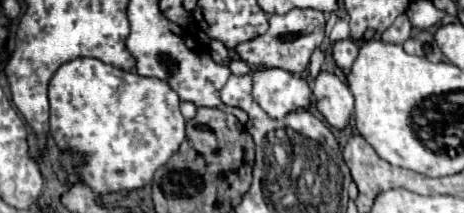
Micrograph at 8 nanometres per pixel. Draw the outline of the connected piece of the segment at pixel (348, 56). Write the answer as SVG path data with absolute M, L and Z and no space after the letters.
M347 38L347 40L339 40L339 42L335 42L333 48L331 48L333 60L335 60L335 64L337 64L343 72L347 72L347 70L351 68L353 60L357 58L357 52L359 52L357 44L355 44L353 40L349 40L349 38Z

